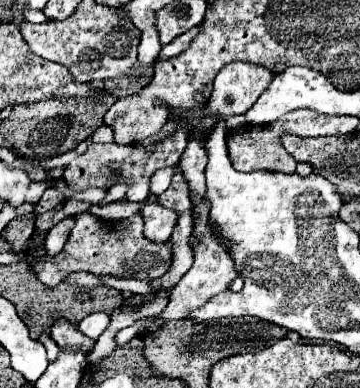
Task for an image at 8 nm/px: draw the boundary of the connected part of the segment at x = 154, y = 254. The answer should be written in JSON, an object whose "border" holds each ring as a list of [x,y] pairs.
{"border":[[[72,199],[66,201],[62,211],[46,211],[36,217],[36,231],[48,231],[68,215],[72,215],[74,219],[74,229],[64,249],[56,257],[48,257],[44,246],[36,249],[36,253],[32,253],[34,257],[38,257],[38,261],[32,263],[32,269],[36,271],[38,279],[44,285],[54,287],[64,279],[64,275],[72,271],[90,271],[94,275],[116,275],[116,277],[134,277],[134,279],[158,279],[170,269],[172,241],[168,239],[164,243],[152,243],[148,237],[144,237],[144,221],[140,213],[134,213],[132,217],[120,221],[102,221],[92,213],[88,213],[88,209],[90,203]]]}

